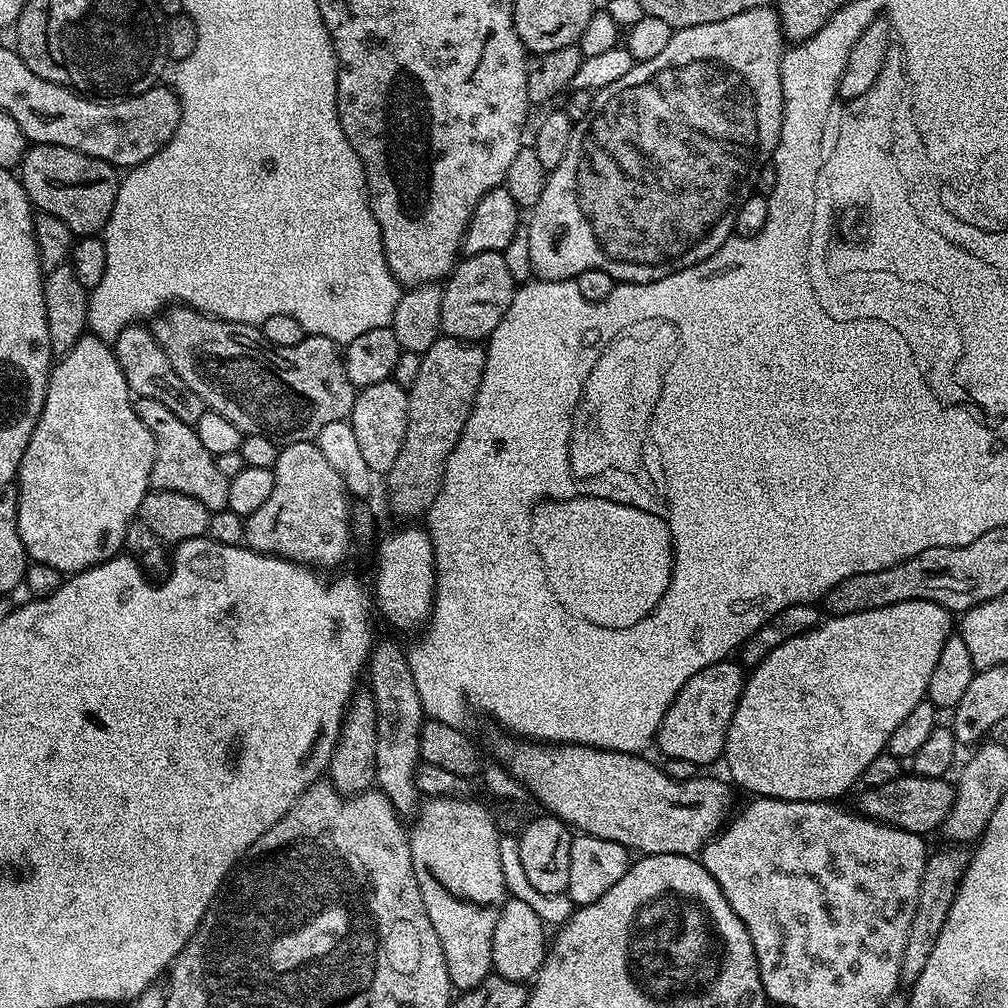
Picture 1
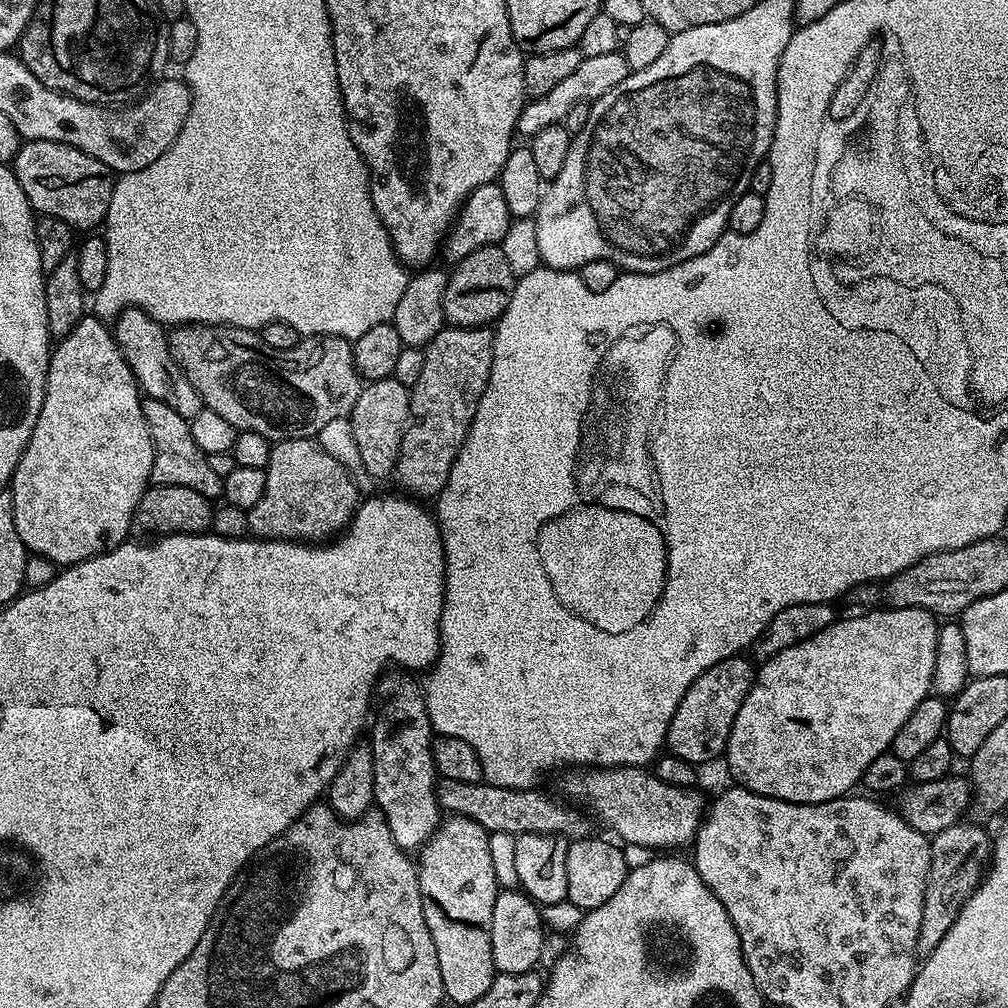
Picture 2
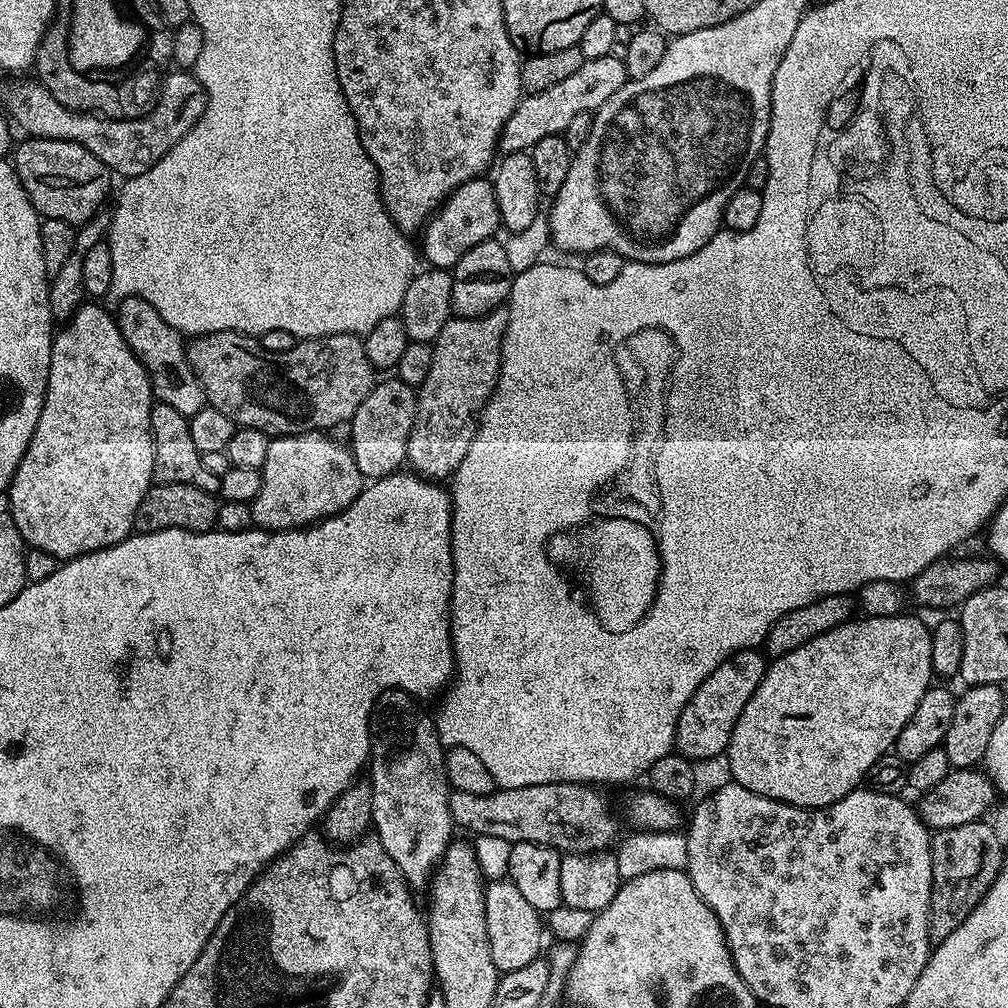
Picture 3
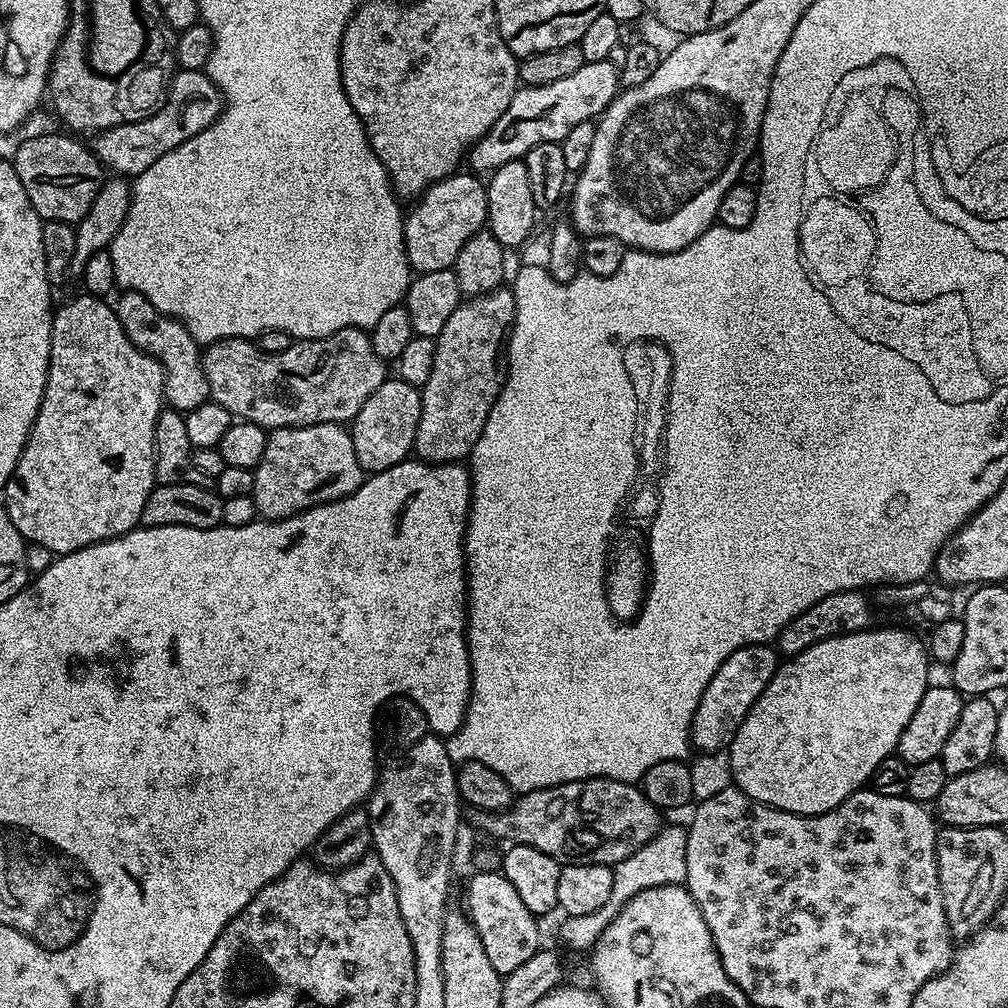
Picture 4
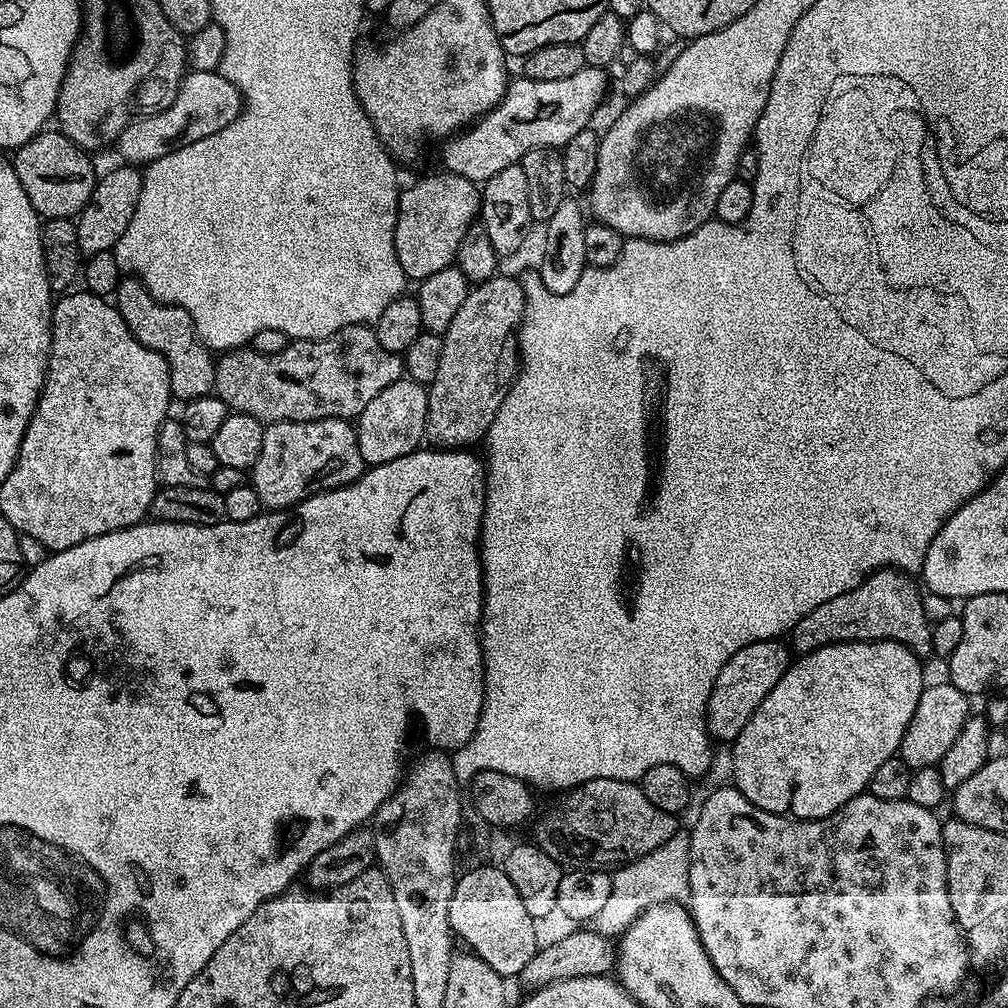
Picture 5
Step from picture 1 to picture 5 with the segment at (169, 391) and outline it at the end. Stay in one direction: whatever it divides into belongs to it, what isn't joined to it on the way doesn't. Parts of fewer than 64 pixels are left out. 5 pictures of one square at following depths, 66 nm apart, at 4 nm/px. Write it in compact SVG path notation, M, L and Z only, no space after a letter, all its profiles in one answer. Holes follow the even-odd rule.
M138 278L121 279L114 293L114 303L134 338L138 338L142 346L166 358L172 395L177 401L187 402L194 398L213 395L216 387L216 360L200 340L200 335L196 333L196 325L192 323L186 310L154 299Z

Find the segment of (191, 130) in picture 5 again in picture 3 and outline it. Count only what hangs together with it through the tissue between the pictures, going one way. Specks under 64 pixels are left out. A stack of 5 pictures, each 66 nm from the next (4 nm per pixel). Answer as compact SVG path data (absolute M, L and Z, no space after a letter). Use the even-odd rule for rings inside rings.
M172 70L169 76L167 73L154 103L144 115L132 120L114 120L111 116L75 112L73 108L62 106L62 102L58 102L58 98L54 98L54 94L50 94L43 84L31 83L14 89L5 98L11 123L32 138L78 142L78 146L90 150L90 154L94 154L120 178L137 176L150 170L150 166L154 166L154 162L167 154L196 125L198 118L202 118L208 101L196 74L188 70Z

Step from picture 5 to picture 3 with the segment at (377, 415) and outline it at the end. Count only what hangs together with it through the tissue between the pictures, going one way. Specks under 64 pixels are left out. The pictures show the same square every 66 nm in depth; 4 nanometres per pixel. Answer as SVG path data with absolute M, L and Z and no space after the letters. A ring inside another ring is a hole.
M389 378L373 383L370 394L362 398L362 406L352 415L352 440L350 447L354 462L358 462L358 470L365 481L375 482L391 472L401 471L408 459L408 443L410 430L416 417L417 389L406 386L406 382Z

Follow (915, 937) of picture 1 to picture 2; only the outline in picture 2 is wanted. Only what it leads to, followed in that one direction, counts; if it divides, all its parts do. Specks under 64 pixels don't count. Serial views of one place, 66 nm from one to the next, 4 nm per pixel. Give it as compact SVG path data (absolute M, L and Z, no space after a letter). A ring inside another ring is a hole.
M961 822L942 830L930 840L930 870L926 874L926 894L922 898L922 924L918 930L916 955L931 954L934 946L946 938L946 930L954 926L954 918L974 894L986 875L986 865L992 858L993 837L976 824Z

